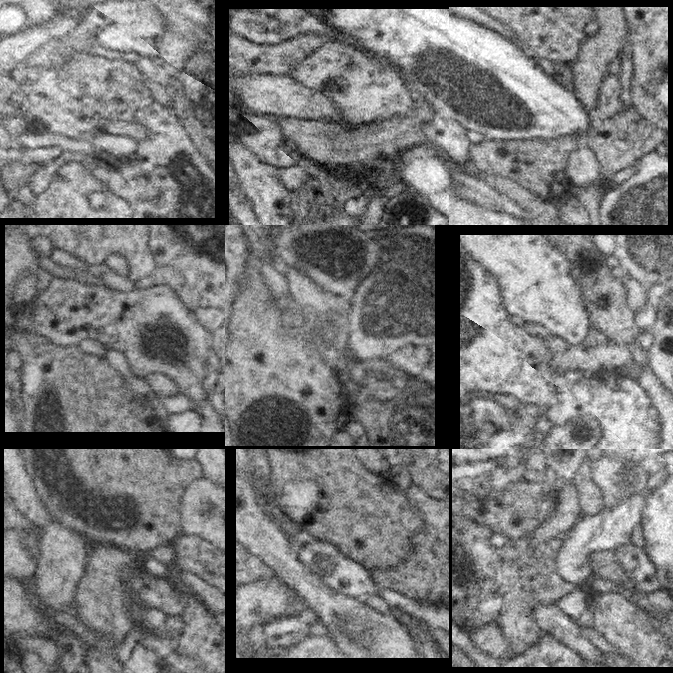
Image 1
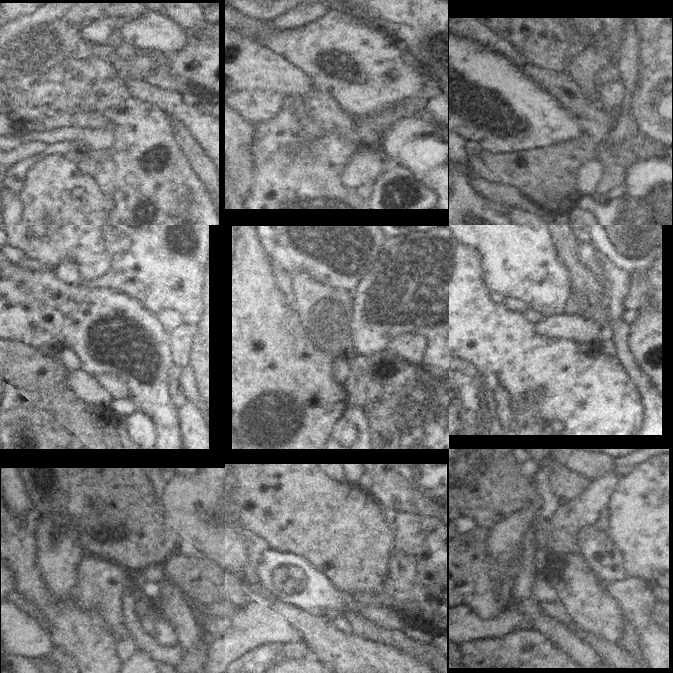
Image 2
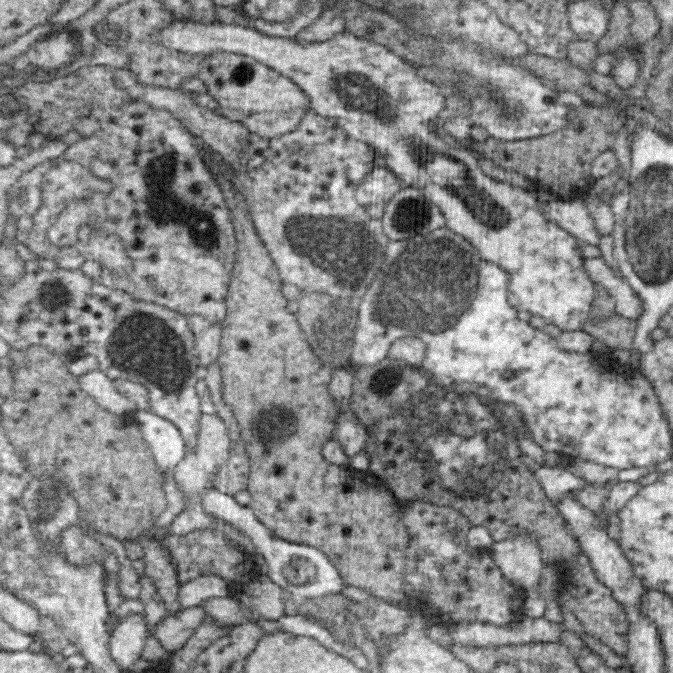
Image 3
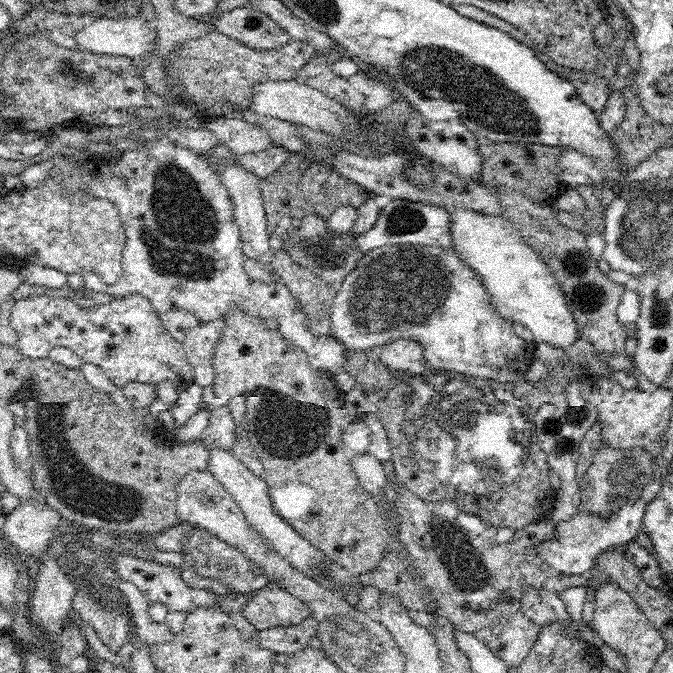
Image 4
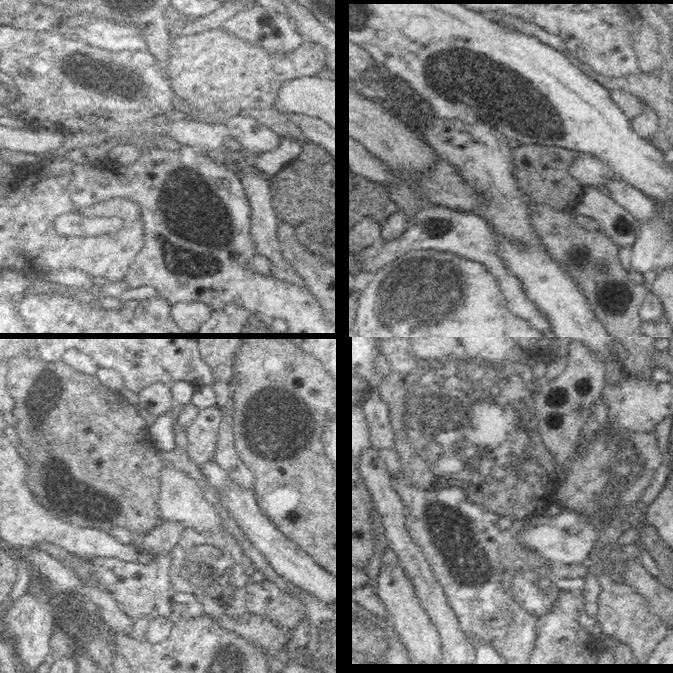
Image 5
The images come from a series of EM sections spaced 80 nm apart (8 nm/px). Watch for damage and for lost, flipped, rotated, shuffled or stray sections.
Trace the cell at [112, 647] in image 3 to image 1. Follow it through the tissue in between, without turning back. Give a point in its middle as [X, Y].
[142, 670]

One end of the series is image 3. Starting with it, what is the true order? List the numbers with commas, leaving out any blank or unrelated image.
3, 2, 1, 4, 5

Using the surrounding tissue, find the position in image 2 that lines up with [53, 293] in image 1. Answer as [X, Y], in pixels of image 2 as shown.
[11, 295]

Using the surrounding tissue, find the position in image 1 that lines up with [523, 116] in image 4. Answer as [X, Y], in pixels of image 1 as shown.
[521, 113]

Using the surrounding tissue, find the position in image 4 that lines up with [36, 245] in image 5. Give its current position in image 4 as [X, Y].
[24, 250]

